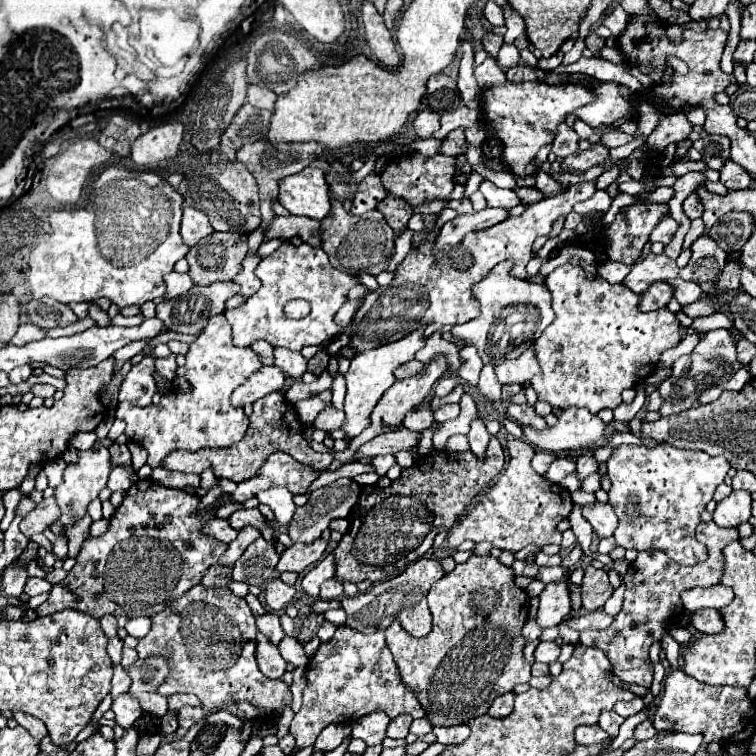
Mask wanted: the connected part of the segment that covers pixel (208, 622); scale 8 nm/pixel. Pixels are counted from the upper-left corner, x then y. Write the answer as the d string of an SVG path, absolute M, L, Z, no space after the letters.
M194 585L178 601L152 617L152 629L144 639L138 641L136 651L140 659L166 657L166 661L170 661L170 677L158 687L158 693L166 697L174 693L196 694L202 701L202 711L206 715L220 711L226 701L248 701L258 707L264 719L270 723L280 717L286 707L292 707L292 691L290 685L286 685L282 679L268 679L260 673L254 659L256 633L256 619L242 597L234 595L228 589L208 589L204 585Z

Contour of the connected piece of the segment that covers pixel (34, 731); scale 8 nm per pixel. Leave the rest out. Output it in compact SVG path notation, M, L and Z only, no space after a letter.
M14 713L14 719L18 721L18 725L22 725L22 727L26 727L26 731L36 739L36 741L42 741L46 735L48 735L48 731L46 731L46 725L40 721L40 719L36 719L36 717L32 717L32 715L26 715L26 713Z

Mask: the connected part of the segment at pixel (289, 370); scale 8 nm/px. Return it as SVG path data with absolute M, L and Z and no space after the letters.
M276 349L274 363L294 381L302 381L302 373L306 371L306 359L300 353L294 353L290 349Z

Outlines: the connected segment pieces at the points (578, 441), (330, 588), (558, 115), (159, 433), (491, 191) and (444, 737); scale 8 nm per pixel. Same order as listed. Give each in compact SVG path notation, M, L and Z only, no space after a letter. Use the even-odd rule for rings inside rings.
M578 407L564 409L564 413L558 417L558 423L544 431L536 431L530 427L522 429L524 437L532 445L554 453L590 449L606 437L606 423L602 423L598 415L592 415L586 409Z
M330 579L322 585L322 591L320 591L320 599L342 599L344 597L344 587L340 581L336 579Z
M506 81L506 85L502 87L482 91L484 115L496 127L496 135L504 145L504 159L518 177L526 177L526 167L536 157L536 153L544 145L554 143L558 125L564 123L564 119L570 113L574 113L578 107L588 105L590 101L594 101L592 89L572 81L558 85L548 85L544 81L534 83Z
M224 313L210 317L208 325L202 329L202 333L196 337L194 343L190 343L190 351L186 353L186 379L192 385L192 393L168 393L162 397L158 405L148 405L148 407L138 407L132 403L120 403L116 409L116 417L126 421L126 431L124 435L144 447L148 451L148 465L150 467L162 467L162 461L172 453L172 451L198 451L206 447L230 447L238 443L248 429L248 419L244 411L238 407L230 405L230 395L232 391L242 385L252 373L262 369L262 363L258 355L252 349L238 349L232 345L232 329L224 317Z
M484 181L484 183L480 185L480 191L482 191L482 195L486 197L488 207L502 207L502 209L508 211L508 209L512 209L514 205L520 203L520 199L518 199L518 195L516 195L514 191L500 189L500 187L496 187L496 185L490 183L490 181Z
M470 725L434 727L432 731L434 731L438 743L444 743L444 745L460 745L462 741L466 741L466 737L470 737Z

